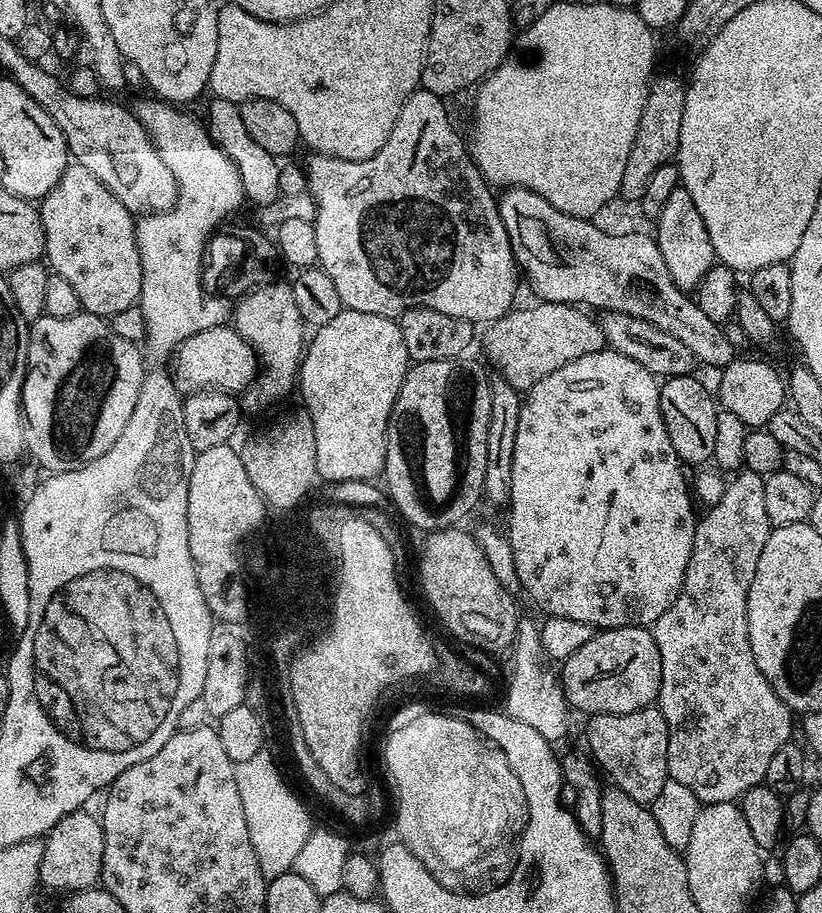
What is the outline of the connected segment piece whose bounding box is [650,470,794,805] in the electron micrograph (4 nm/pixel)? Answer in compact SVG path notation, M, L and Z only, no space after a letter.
M741 470L725 483L724 493L721 501L709 507L703 515L696 521L696 533L694 534L694 546L690 550L690 562L686 566L684 581L680 587L680 593L675 602L658 618L656 623L651 625L652 637L658 642L658 654L662 654L662 686L658 697L658 707L660 713L666 718L668 727L668 774L669 777L682 786L694 790L694 794L699 798L701 805L706 804L730 804L739 801L746 790L750 790L755 784L764 783L766 766L770 766L770 758L782 746L793 739L792 719L794 713L792 709L778 698L778 694L766 682L762 670L758 670L758 662L754 662L754 650L750 646L750 634L748 633L748 595L750 594L750 582L754 582L754 570L758 566L758 558L762 558L762 546L766 546L766 538L770 531L770 525L766 518L766 486L764 477Z

